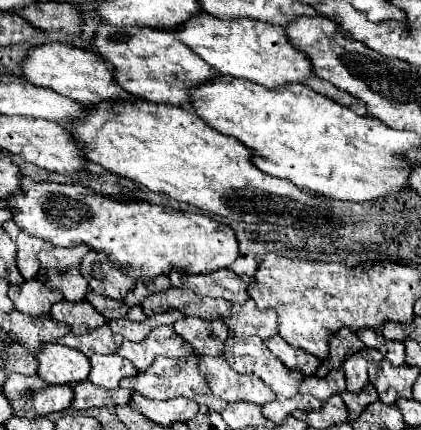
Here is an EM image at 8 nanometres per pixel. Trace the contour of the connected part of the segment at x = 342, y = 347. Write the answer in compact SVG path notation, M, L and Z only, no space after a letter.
M338 331L338 335L334 335L334 339L330 339L330 355L328 355L328 363L318 367L318 377L326 375L332 367L340 367L342 359L346 355L352 355L356 351L364 349L364 343L358 341L358 337L352 331Z

